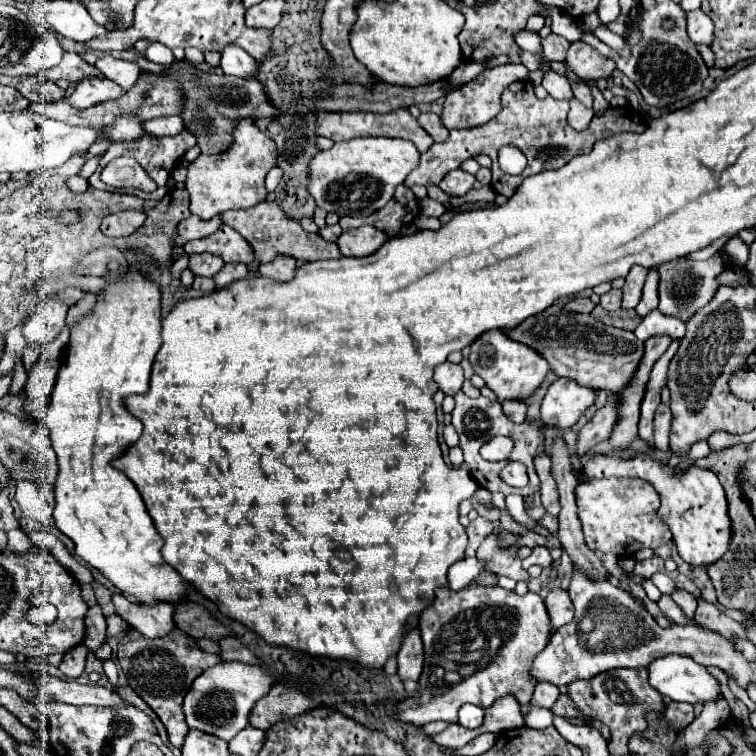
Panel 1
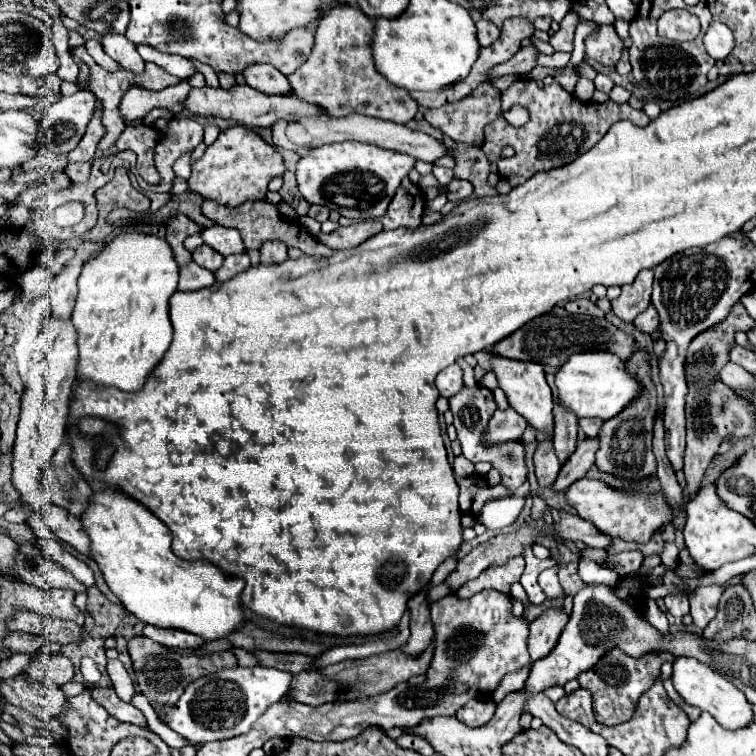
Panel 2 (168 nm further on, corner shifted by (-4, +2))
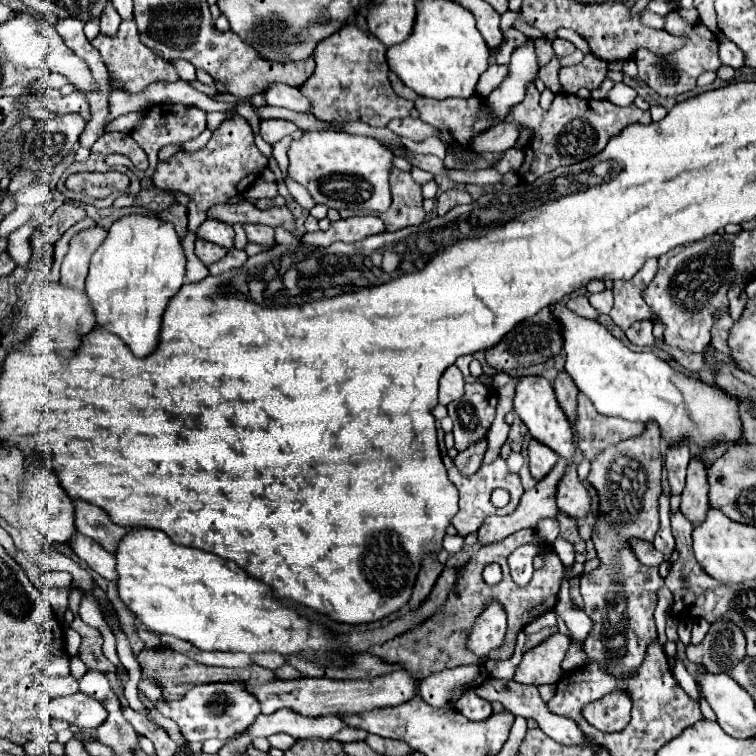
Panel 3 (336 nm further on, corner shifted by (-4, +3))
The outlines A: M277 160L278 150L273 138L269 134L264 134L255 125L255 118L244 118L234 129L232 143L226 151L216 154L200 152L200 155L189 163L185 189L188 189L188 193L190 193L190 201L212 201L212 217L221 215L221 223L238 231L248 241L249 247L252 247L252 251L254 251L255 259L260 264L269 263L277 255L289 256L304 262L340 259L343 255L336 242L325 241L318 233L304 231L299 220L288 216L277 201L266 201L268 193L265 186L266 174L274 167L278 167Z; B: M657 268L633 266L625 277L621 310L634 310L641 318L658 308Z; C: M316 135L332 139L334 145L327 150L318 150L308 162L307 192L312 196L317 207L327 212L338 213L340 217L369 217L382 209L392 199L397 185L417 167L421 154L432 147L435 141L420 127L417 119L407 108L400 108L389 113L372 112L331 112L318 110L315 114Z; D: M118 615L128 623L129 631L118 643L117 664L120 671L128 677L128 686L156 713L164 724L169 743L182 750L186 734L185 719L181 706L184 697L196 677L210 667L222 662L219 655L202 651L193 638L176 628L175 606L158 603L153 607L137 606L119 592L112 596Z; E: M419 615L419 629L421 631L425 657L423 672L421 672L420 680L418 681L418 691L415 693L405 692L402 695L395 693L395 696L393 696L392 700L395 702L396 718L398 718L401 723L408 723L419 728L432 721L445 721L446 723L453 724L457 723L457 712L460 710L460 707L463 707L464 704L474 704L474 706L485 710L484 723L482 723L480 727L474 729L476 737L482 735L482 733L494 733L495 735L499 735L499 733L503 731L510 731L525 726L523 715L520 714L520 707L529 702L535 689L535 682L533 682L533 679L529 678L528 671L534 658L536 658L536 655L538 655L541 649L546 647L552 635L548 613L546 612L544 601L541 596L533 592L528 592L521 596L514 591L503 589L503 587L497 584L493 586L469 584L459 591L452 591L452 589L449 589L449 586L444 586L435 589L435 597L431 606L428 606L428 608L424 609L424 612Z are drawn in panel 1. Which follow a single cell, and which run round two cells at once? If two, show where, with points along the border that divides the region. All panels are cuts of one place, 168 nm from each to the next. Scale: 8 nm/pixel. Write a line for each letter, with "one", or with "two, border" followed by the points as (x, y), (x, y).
A: two, border (265, 200), (258, 202), (254, 206), (228, 209), (220, 214)
B: two, border (649, 270), (642, 287), (641, 296), (634, 309)
C: two, border (335, 142), (367, 136), (399, 138), (410, 141), (420, 154)
D: two, border (175, 627), (166, 637), (155, 639), (146, 638), (134, 629), (131, 629)
E: two, border (521, 705), (508, 693), (501, 695), (485, 710)

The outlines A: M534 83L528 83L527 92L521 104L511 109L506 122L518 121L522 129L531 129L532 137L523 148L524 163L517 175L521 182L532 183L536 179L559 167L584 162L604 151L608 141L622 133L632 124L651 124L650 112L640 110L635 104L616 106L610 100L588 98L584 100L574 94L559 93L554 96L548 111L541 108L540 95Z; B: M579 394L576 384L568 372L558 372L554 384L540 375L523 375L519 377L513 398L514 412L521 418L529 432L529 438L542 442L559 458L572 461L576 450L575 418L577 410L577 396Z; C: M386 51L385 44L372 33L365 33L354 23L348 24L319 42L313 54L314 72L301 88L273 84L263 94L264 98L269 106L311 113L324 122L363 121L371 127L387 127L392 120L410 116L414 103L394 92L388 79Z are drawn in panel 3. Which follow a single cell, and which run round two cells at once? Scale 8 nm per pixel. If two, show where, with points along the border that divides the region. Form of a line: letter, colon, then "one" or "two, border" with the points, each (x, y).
A: one
B: two, border (553, 385), (552, 388), (557, 403), (573, 426)
C: two, border (299, 88), (309, 100), (311, 112)

